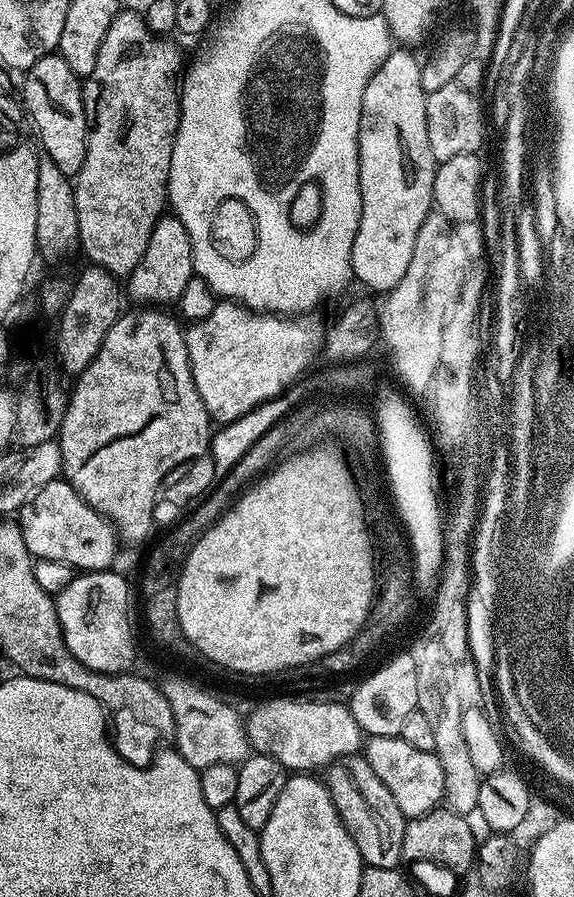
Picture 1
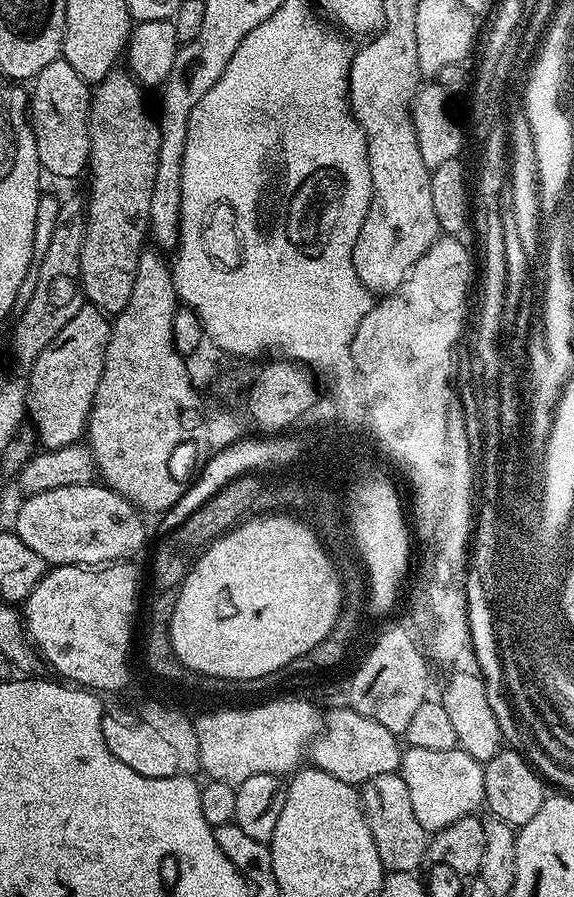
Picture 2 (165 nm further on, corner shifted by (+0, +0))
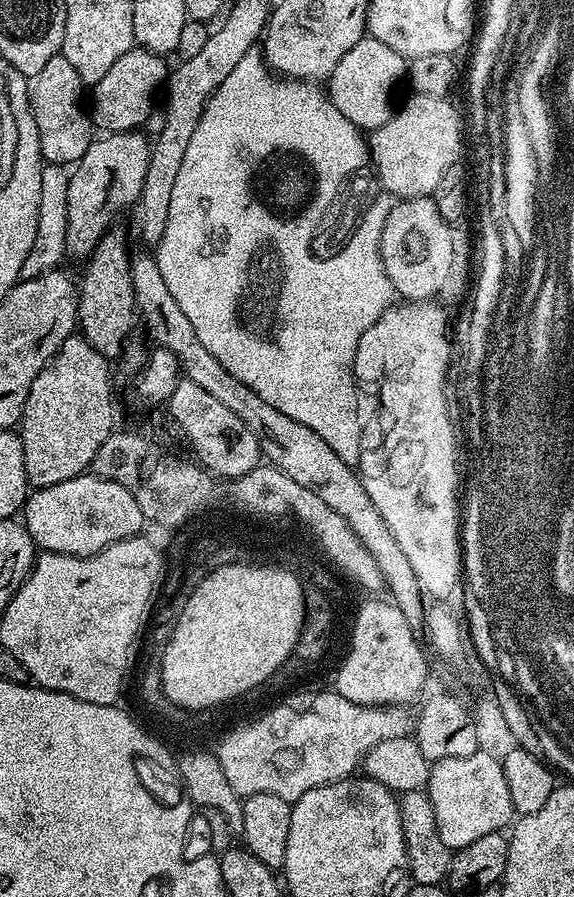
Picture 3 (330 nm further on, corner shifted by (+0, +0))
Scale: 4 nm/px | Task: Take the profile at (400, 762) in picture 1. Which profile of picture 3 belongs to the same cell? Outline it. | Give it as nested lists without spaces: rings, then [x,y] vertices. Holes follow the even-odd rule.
[[[477,750],[466,758],[435,761],[428,770],[426,791],[433,804],[437,832],[451,850],[470,846],[475,839],[500,832],[513,823],[514,809],[510,790],[506,787],[503,763],[489,753]]]

